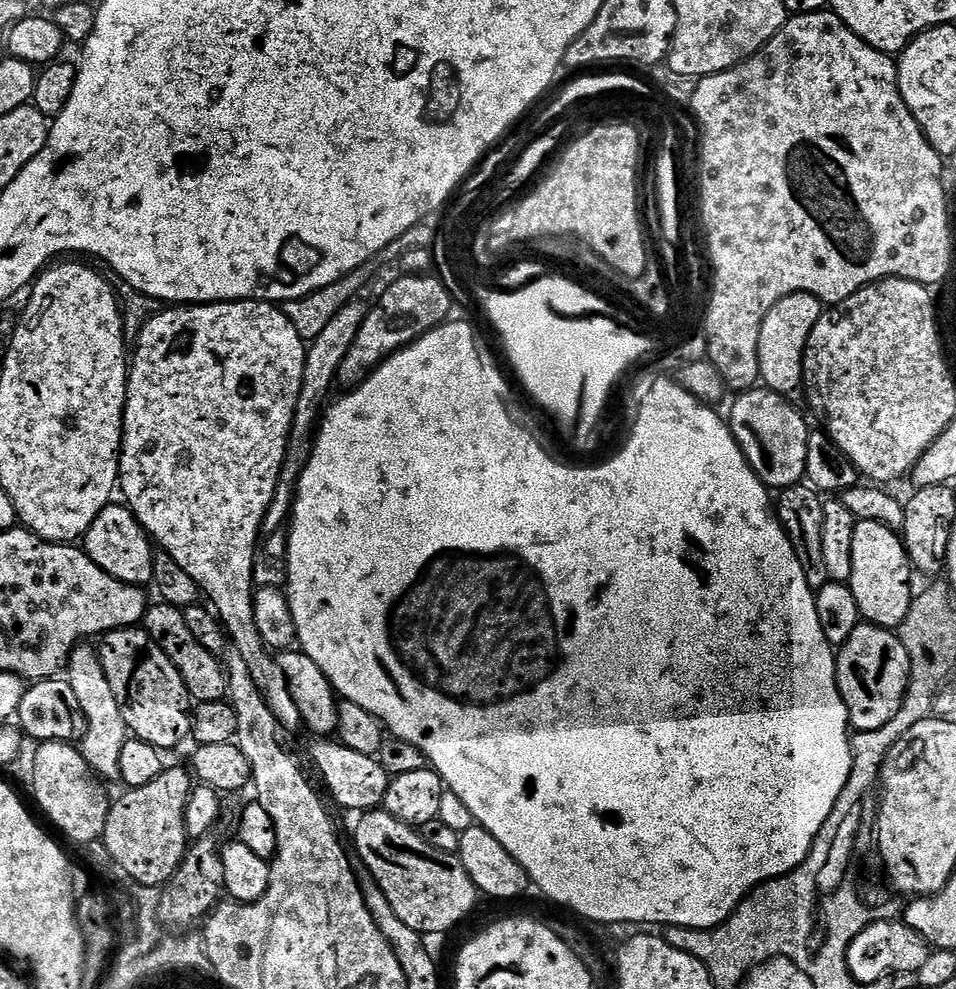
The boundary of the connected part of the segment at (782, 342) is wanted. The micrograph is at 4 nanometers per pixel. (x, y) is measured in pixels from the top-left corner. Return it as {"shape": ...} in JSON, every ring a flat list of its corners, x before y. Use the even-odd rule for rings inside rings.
{"shape":[[791,292,782,302,775,304,766,314,758,338,760,380,775,392,791,394,801,391,804,382,804,351,814,326,826,311,817,296,808,292]]}

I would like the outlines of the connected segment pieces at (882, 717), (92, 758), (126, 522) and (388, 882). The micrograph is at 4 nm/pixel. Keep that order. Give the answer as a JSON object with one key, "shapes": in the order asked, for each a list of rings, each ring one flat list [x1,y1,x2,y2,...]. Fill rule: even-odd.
{"shapes":[[[860,622,848,640,839,645,836,658,836,681,838,682,838,690,846,702,849,725,856,732,873,732,884,726,904,701,910,678,910,654,906,654,906,646,902,646,900,637,895,631,882,628,871,622]],[[78,646,72,652,66,669,66,679,72,686,72,698,78,701,85,722,78,749,89,766,118,766,122,746,128,739,125,719,122,718,117,699,110,690,109,680,104,674,99,655,93,649,90,651,84,647,86,646]],[[116,502,104,508,98,518,90,526,90,530,82,537,83,551,106,574,118,578,123,584,148,586,153,583,154,544,140,521,132,515,132,509,123,503]],[[382,808,365,812,357,820,359,822,354,830,354,844,362,860,361,865,370,871,376,884,385,894,390,908,408,928,423,936,442,934,458,925,473,910,480,899,480,893,458,855,430,847,419,831,393,818]]]}

